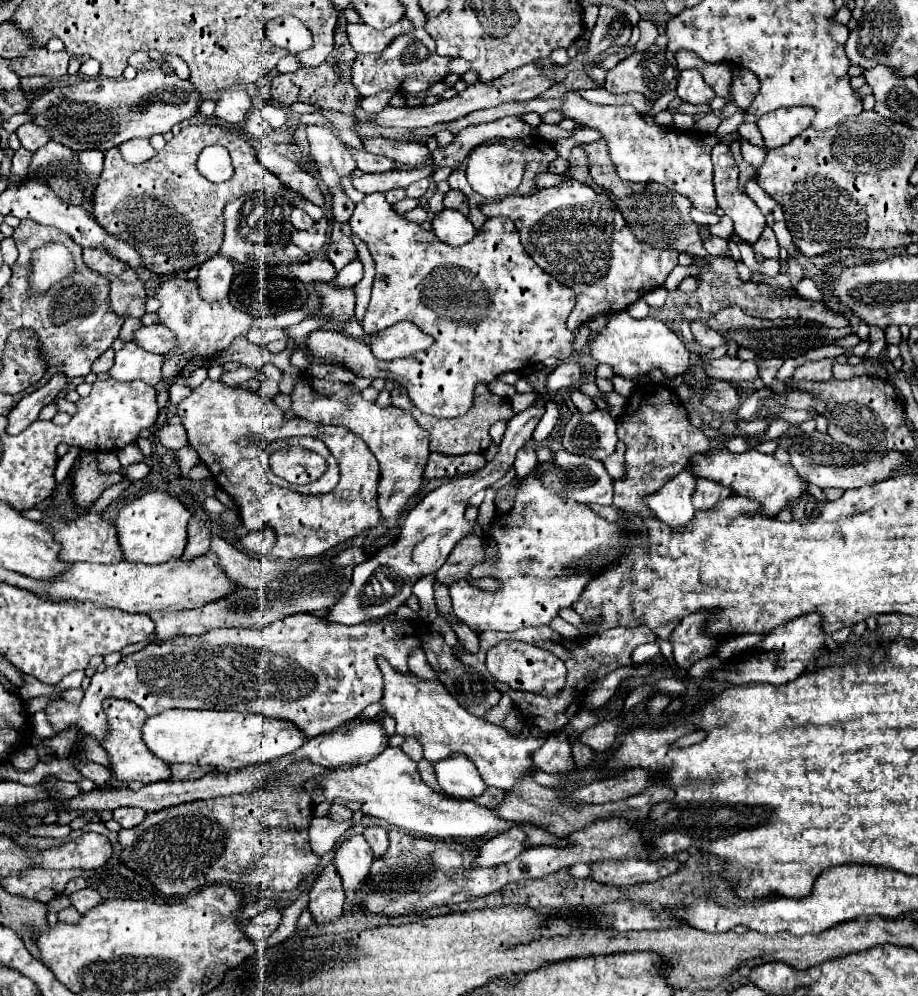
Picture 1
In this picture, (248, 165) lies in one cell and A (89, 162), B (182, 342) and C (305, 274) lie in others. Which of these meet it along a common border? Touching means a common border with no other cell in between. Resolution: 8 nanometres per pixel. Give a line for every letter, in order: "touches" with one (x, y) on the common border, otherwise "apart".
A: touches (102, 169)
B: touches (174, 273)
C: apart

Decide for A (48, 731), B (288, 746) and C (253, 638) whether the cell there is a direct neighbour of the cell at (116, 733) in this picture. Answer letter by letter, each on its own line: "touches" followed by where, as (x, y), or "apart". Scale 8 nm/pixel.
A: apart
B: touches (146, 745)
C: touches (118, 698)

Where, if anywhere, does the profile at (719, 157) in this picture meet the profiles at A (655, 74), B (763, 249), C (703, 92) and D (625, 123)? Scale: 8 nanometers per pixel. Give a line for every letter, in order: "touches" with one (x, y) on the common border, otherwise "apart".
A: apart
B: touches (759, 236)
C: apart
D: touches (713, 175)

